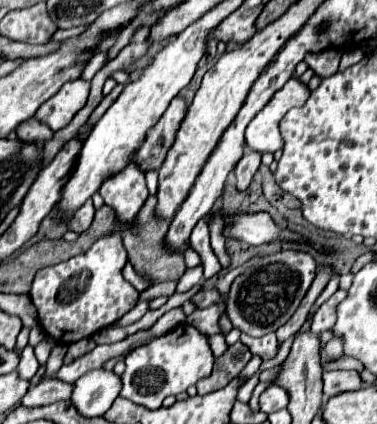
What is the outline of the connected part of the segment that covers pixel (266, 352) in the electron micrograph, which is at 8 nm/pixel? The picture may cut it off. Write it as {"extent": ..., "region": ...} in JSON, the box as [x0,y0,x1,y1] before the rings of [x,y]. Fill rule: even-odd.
{"extent":[241,332,277,360],"region":[[[273,332],[267,334],[267,336],[261,336],[261,338],[241,334],[241,342],[251,350],[253,355],[259,356],[261,360],[269,360],[277,354],[277,338],[275,338]]]}

